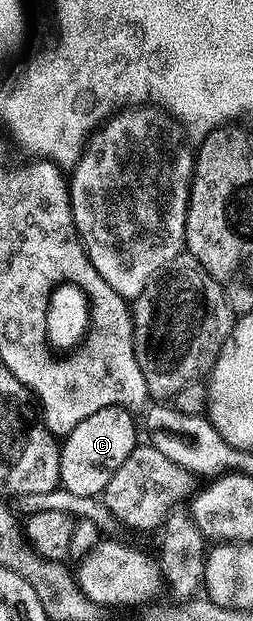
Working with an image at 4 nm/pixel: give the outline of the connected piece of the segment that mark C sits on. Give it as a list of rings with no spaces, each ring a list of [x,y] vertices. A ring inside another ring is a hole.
[[[109,406],[100,408],[100,412],[92,412],[92,416],[88,416],[88,420],[80,420],[80,424],[76,424],[76,428],[72,428],[72,432],[60,442],[58,476],[61,489],[72,492],[75,496],[98,498],[105,490],[108,480],[112,480],[116,468],[120,468],[120,464],[124,464],[124,460],[128,460],[128,456],[133,452],[135,446],[139,445],[140,438],[138,438],[137,428],[134,427],[134,418],[135,415],[129,410],[119,406]]]

